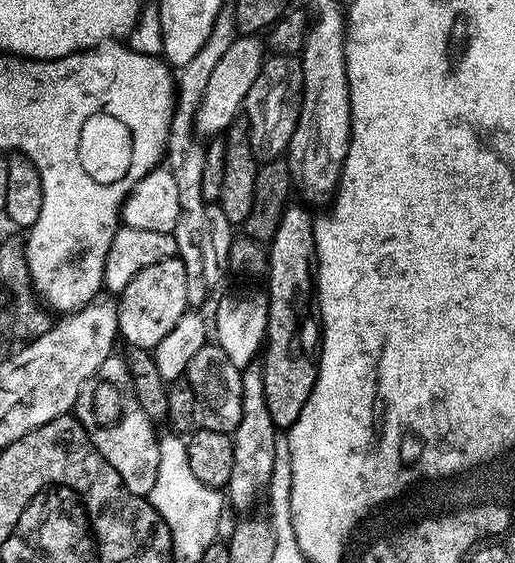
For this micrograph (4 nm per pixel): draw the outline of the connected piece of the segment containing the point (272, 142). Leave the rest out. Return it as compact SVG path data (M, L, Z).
M272 54L264 58L261 73L257 73L257 81L253 81L253 89L243 102L243 111L247 121L247 136L256 159L266 161L280 158L286 152L289 141L293 137L293 129L297 129L297 117L301 113L303 100L303 61L299 55Z

